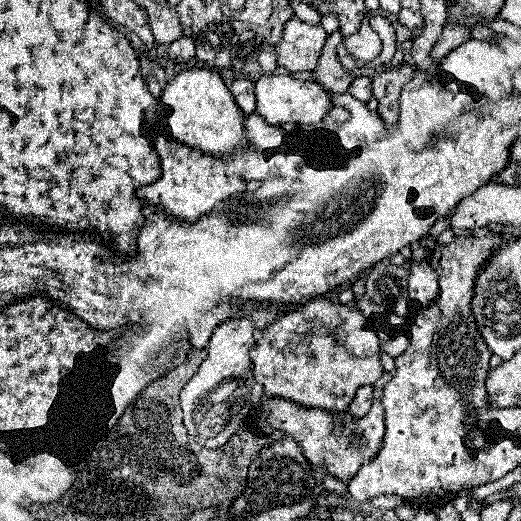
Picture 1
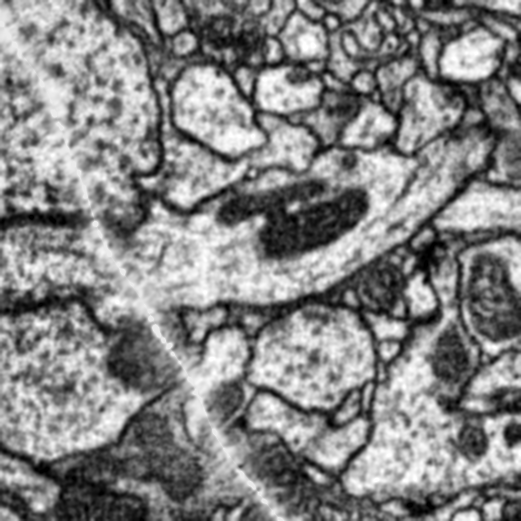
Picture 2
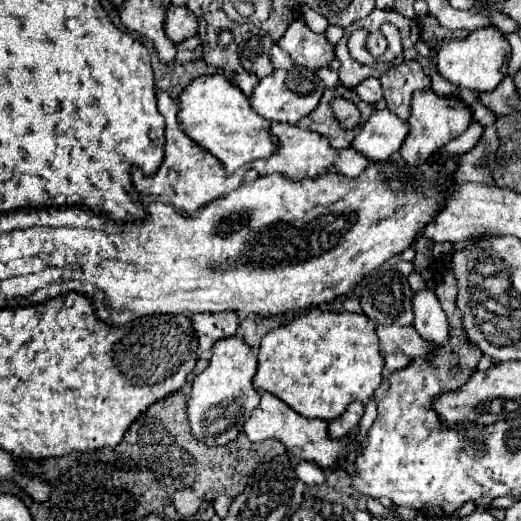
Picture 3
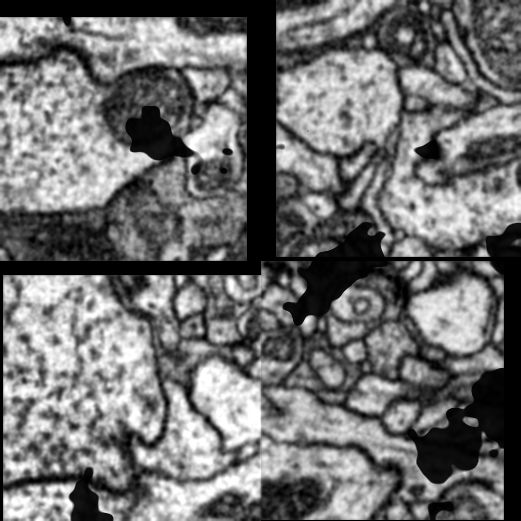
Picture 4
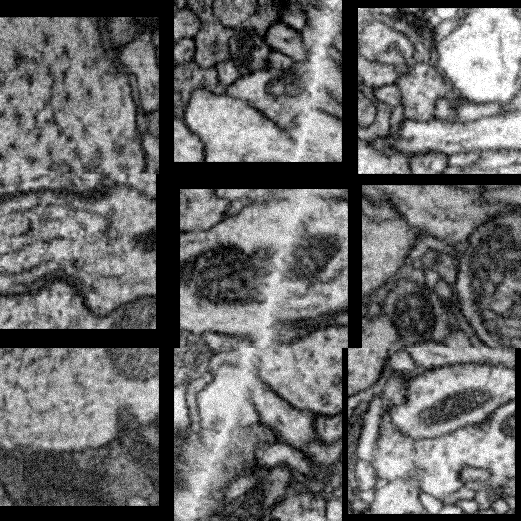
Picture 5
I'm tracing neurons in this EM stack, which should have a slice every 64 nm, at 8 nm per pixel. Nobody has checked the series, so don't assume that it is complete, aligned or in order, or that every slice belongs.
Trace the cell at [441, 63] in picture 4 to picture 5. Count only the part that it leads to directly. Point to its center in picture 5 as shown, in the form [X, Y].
[458, 344]

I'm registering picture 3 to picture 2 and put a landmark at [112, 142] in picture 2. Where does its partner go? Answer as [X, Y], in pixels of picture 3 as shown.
[115, 147]

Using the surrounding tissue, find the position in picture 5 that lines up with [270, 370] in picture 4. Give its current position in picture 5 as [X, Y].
[279, 107]

